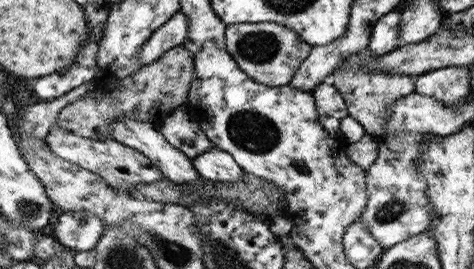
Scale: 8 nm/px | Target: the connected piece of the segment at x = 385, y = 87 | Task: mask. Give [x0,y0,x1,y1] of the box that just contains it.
[330,48,415,140]

